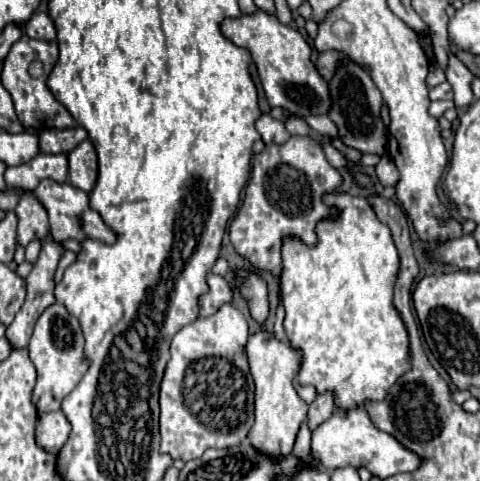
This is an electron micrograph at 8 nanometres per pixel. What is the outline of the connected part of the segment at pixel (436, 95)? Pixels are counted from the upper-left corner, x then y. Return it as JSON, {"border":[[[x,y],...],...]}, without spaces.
{"border":[[[442,83],[434,89],[430,89],[430,99],[438,101],[438,99],[452,99],[452,87],[448,83]]]}

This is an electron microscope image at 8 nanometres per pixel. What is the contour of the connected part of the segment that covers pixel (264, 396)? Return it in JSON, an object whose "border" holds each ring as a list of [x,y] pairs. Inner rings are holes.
{"border":[[[258,331],[252,335],[248,339],[246,353],[256,385],[254,425],[248,433],[248,439],[252,445],[256,445],[256,449],[260,449],[260,453],[268,453],[268,457],[286,457],[292,453],[298,427],[308,413],[308,405],[296,395],[296,389],[292,385],[292,379],[300,367],[300,353],[294,351],[286,341],[274,339],[270,331]]]}

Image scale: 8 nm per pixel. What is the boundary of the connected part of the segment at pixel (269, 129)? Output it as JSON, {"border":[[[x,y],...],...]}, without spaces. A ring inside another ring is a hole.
{"border":[[[262,115],[256,121],[256,129],[258,129],[258,133],[260,133],[260,137],[262,137],[262,141],[266,145],[270,145],[270,143],[278,143],[280,145],[280,143],[288,141],[288,137],[290,137],[290,133],[284,127],[284,121],[274,119],[272,115]]]}

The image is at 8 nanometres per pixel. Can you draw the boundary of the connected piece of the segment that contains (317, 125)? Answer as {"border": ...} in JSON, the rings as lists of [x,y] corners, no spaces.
{"border":[[[326,115],[320,117],[306,117],[308,125],[318,131],[320,135],[328,135],[328,137],[340,137],[340,133],[336,133],[336,125],[332,125],[332,121],[328,121]]]}

